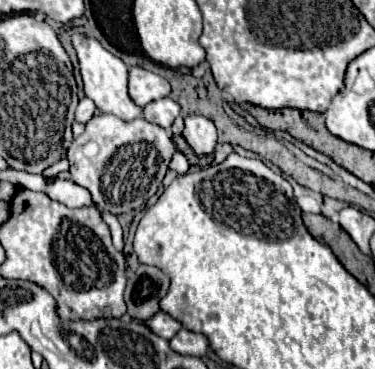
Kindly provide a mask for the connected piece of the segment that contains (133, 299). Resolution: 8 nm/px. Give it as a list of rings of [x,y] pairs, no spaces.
[[[140,264],[138,270],[128,278],[124,292],[128,314],[146,322],[160,312],[160,300],[168,294],[168,288],[170,278],[160,268]]]

